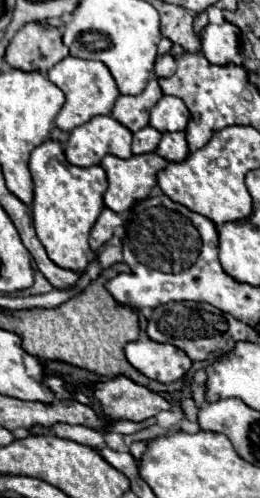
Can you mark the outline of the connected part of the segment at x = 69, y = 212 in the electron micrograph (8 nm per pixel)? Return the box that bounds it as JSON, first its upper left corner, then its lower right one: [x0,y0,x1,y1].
[29,140,107,272]

